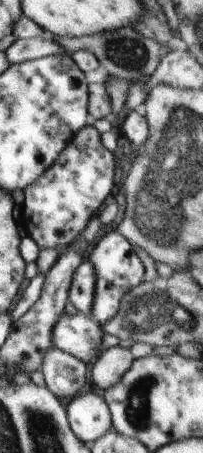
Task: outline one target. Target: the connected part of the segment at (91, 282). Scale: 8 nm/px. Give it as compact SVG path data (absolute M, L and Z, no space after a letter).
M83 260L74 271L69 288L69 299L78 313L91 314L96 279L95 268L90 260Z

